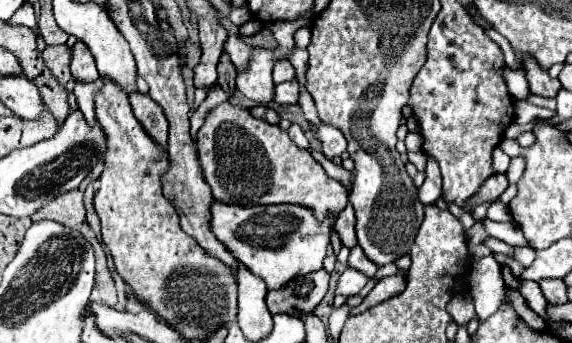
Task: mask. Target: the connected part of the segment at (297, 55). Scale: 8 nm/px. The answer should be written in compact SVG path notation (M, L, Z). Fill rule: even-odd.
M297 48L295 52L291 52L291 64L297 72L297 82L305 88L305 74L307 74L307 60L309 60L309 52L305 48Z

